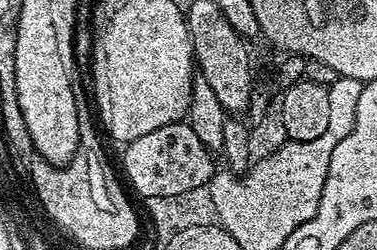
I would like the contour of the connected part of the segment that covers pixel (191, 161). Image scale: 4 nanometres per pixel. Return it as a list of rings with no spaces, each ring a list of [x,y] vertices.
[[[187,120],[170,122],[161,128],[153,128],[153,132],[149,132],[145,136],[137,136],[137,140],[126,143],[126,145],[122,147],[122,150],[122,177],[125,179],[126,185],[130,187],[132,191],[135,189],[136,192],[140,194],[140,199],[143,200],[149,197],[169,197],[176,196],[183,192],[191,192],[193,189],[207,186],[211,181],[211,177],[217,173],[217,166],[215,166],[214,160],[211,159],[214,158],[212,151],[208,150],[207,146],[201,142],[201,136],[197,136],[197,132],[193,130],[190,121]]]

